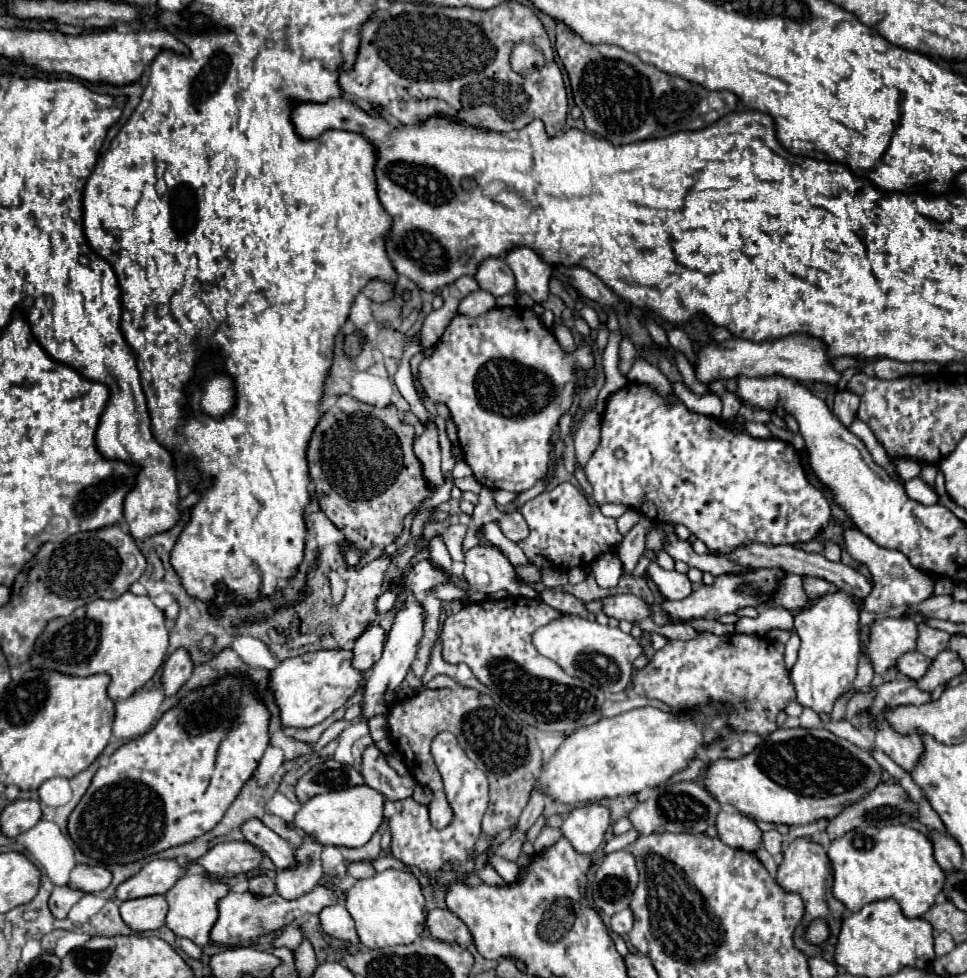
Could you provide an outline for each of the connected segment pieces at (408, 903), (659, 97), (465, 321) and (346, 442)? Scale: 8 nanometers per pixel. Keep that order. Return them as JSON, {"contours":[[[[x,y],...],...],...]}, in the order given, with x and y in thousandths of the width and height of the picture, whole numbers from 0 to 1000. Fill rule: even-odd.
{"contours":[[[[397,890],[385,898],[370,900],[356,914],[356,926],[368,943],[372,965],[378,969],[399,969],[412,965],[426,965],[438,953],[438,916],[436,908],[424,892]]],[[[579,22],[575,25],[575,53],[577,53],[585,74],[589,78],[594,104],[602,112],[602,121],[604,121],[606,131],[610,135],[614,135],[616,139],[631,143],[637,149],[668,143],[668,141],[693,139],[693,137],[703,135],[703,131],[705,133],[730,131],[730,129],[738,127],[743,121],[755,117],[763,104],[763,100],[753,92],[745,92],[745,94],[728,92],[722,86],[716,86],[716,84],[705,82],[701,78],[693,78],[672,65],[666,65],[658,55],[651,55],[639,47],[606,45],[600,37],[596,37],[589,29],[585,29]]],[[[529,313],[529,315],[509,315],[507,319],[494,323],[494,325],[486,325],[480,321],[472,321],[467,325],[467,329],[461,333],[459,342],[455,344],[455,348],[449,354],[449,360],[438,366],[432,374],[432,387],[434,387],[434,395],[438,399],[438,403],[449,411],[449,413],[461,413],[465,419],[465,427],[469,429],[472,438],[474,438],[474,454],[480,462],[480,470],[482,474],[488,479],[490,489],[498,495],[505,497],[509,501],[527,501],[527,503],[542,503],[546,499],[550,499],[563,485],[567,479],[567,462],[569,462],[569,446],[571,442],[577,438],[577,429],[581,425],[583,419],[589,417],[592,413],[592,405],[594,405],[594,397],[598,393],[610,395],[614,389],[614,364],[610,354],[602,354],[598,356],[594,362],[585,362],[579,352],[575,350],[575,346],[569,342],[567,335],[563,335],[563,331],[558,329],[558,325],[552,321],[552,317],[548,315],[540,315],[540,313]]],[[[354,405],[352,419],[347,409],[345,417],[341,417],[333,425],[323,444],[319,456],[319,476],[323,493],[327,495],[327,509],[333,524],[364,556],[360,560],[370,560],[376,564],[376,571],[368,581],[374,581],[376,577],[381,577],[381,573],[393,569],[395,562],[405,556],[405,552],[416,544],[418,528],[422,528],[441,507],[447,507],[447,501],[441,497],[441,491],[434,483],[434,472],[426,462],[426,452],[428,438],[412,427],[412,419],[407,415],[393,419],[383,413],[370,411],[364,405]]]]}

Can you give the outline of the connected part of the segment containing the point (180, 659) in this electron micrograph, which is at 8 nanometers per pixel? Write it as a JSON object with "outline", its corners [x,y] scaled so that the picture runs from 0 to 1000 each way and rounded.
{"outline":[[[184,663],[180,669],[174,671],[168,683],[168,701],[170,701],[170,712],[180,712],[196,693],[199,689],[199,675],[196,669],[188,663]]]}

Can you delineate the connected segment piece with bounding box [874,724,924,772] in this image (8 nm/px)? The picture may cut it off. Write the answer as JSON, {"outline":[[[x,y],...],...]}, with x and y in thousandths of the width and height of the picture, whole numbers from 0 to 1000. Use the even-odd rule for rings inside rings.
{"outline":[[[914,740],[906,746],[904,765],[918,771],[929,783],[933,783],[937,789],[941,789],[951,775],[951,769],[956,767],[953,755],[949,751],[929,751],[922,742]]]}

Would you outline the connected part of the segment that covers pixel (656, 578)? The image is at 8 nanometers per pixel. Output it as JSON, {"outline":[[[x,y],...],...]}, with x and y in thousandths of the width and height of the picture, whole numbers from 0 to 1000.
{"outline":[[[674,575],[668,583],[668,589],[678,597],[680,605],[689,613],[707,613],[716,605],[716,597],[709,587],[703,587],[699,583],[691,585],[680,579],[680,575]]]}

